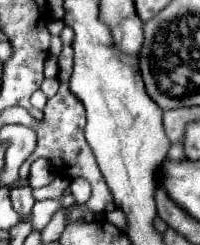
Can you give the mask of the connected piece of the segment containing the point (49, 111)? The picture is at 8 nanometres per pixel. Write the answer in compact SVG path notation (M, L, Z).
M69 26L63 28L61 40L63 40L63 50L59 54L59 76L57 76L59 82L61 82L61 86L59 86L59 92L53 98L49 98L49 102L45 106L45 122L33 128L39 134L39 138L37 138L37 150L21 166L19 176L21 176L21 180L27 180L29 166L37 158L45 158L45 160L49 160L53 164L55 170L59 170L59 174L65 174L65 178L85 178L91 184L91 188L93 188L93 196L91 196L91 200L87 204L73 206L69 210L69 222L75 222L75 220L83 220L83 214L81 214L81 208L83 206L85 208L91 208L95 212L103 212L105 206L109 202L113 202L113 200L111 200L111 192L109 192L109 188L107 188L107 184L105 184L105 180L103 180L103 176L101 176L101 172L97 168L95 156L93 156L87 140L85 138L79 138L83 134L83 128L85 128L85 108L69 92L69 76L71 76L71 70L73 70L73 48L71 48L71 44L73 44L73 32L71 32Z

